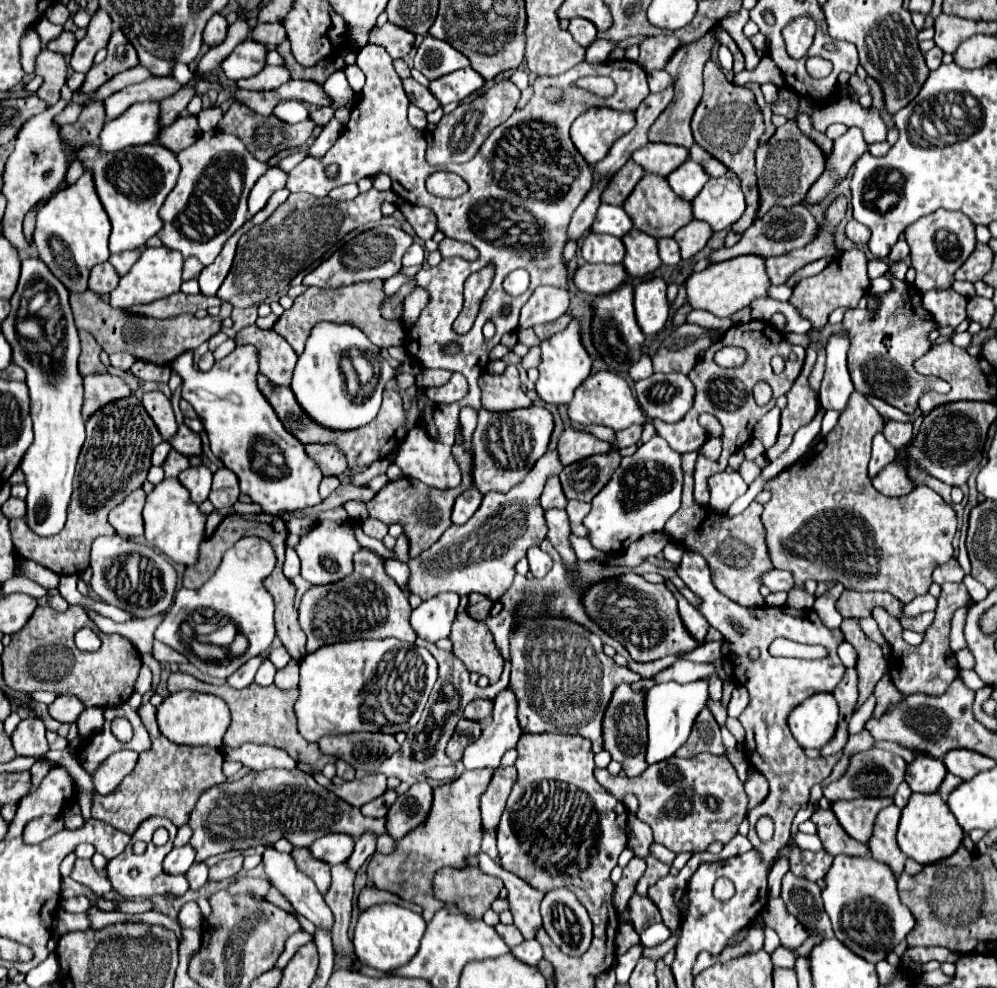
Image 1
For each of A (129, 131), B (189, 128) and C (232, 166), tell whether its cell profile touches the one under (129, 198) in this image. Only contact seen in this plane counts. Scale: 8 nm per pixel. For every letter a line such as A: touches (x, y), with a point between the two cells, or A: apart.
A: touches (122, 148)
B: touches (167, 147)
C: touches (168, 194)

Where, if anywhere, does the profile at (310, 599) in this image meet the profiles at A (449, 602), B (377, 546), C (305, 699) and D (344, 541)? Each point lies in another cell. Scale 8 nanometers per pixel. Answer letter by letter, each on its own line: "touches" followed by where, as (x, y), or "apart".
A: touches (411, 625)
B: touches (374, 552)
C: touches (354, 640)
D: touches (344, 576)

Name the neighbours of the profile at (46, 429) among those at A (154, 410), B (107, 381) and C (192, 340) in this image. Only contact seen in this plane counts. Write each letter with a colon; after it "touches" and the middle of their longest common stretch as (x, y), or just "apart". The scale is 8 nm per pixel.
A: apart
B: touches (83, 398)
C: touches (72, 312)

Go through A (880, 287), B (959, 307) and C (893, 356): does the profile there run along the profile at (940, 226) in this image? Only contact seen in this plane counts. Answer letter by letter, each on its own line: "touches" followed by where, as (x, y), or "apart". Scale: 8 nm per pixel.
A: apart
B: touches (936, 288)
C: touches (916, 288)

